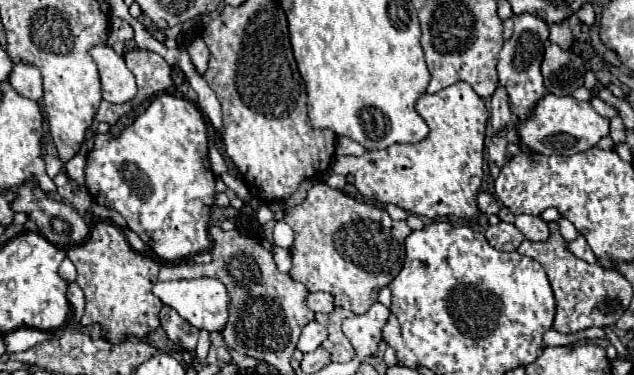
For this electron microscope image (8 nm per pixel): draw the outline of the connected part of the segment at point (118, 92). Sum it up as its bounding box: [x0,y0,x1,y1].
[89,45,137,103]

